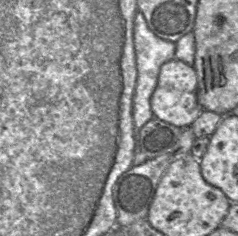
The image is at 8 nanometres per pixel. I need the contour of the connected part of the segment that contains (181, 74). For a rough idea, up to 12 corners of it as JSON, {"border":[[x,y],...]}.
{"border":[[164,63],[154,117],[190,128],[203,108],[192,65]]}

